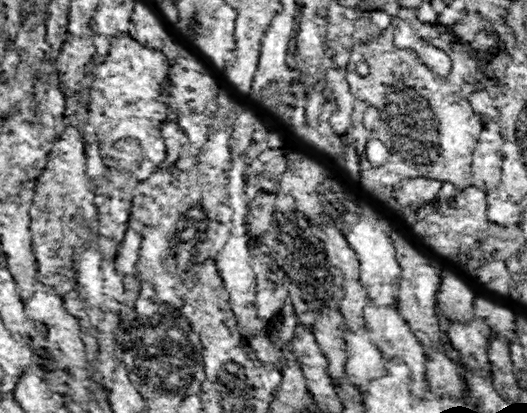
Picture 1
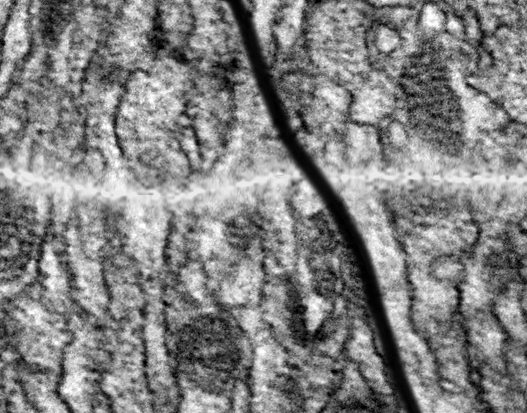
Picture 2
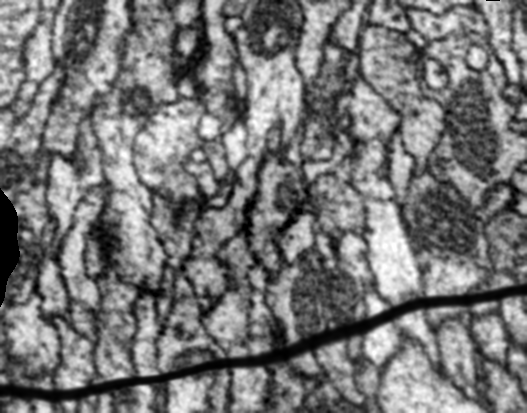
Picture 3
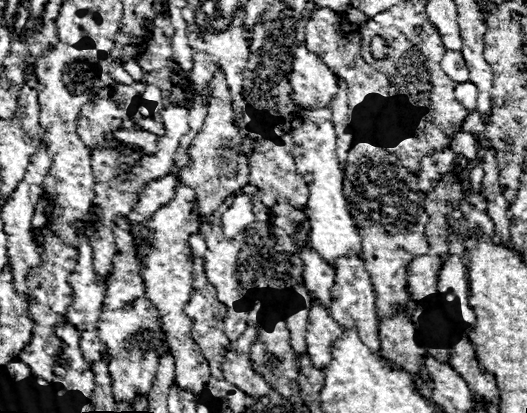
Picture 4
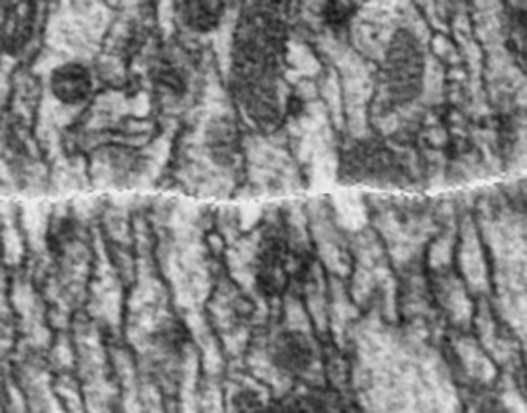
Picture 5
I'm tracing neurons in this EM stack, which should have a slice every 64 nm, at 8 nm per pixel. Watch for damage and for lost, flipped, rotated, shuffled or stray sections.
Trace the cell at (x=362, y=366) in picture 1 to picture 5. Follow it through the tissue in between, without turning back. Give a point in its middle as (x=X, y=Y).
(x=342, y=311)

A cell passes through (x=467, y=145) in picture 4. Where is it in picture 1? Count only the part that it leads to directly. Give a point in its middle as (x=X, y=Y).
(x=486, y=164)

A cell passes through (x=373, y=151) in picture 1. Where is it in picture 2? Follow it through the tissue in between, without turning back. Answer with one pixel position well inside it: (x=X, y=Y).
(x=396, y=132)

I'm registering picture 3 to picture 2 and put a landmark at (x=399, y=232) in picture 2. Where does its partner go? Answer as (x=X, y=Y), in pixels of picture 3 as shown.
(x=420, y=262)

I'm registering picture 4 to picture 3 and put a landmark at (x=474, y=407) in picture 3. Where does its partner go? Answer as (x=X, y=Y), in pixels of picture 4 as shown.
(x=418, y=410)

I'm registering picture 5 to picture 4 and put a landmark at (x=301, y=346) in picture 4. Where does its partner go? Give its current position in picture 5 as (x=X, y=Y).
(x=325, y=337)

